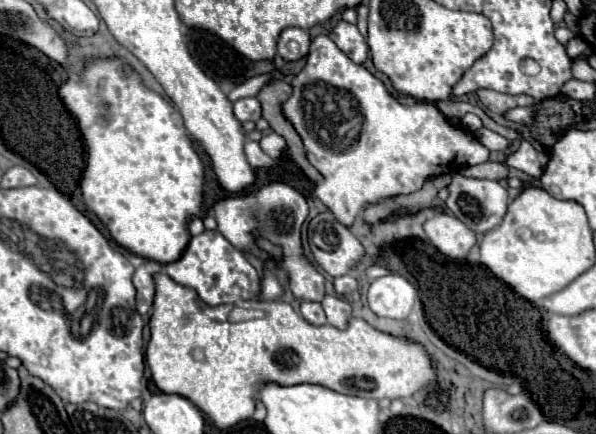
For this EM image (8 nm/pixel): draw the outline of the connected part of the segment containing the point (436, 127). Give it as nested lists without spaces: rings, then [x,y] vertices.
[[[325,34],[313,38],[311,42],[311,50],[309,50],[309,58],[307,58],[307,64],[305,68],[293,78],[293,94],[291,98],[283,104],[283,112],[285,116],[291,120],[291,124],[295,126],[295,130],[299,132],[299,136],[303,138],[303,144],[305,144],[305,150],[307,150],[307,158],[309,162],[323,174],[323,182],[315,188],[315,196],[335,214],[335,218],[343,224],[343,226],[351,226],[357,218],[357,214],[361,212],[361,208],[365,208],[367,204],[371,202],[381,202],[383,198],[389,198],[389,196],[397,196],[397,194],[411,194],[415,190],[419,190],[423,186],[423,182],[429,178],[429,176],[439,176],[439,174],[453,174],[457,170],[461,170],[463,166],[473,166],[473,164],[483,164],[489,160],[489,150],[481,144],[481,140],[477,136],[473,136],[467,128],[463,126],[455,126],[453,122],[449,122],[433,102],[425,102],[425,100],[419,100],[417,104],[413,106],[407,106],[407,104],[401,104],[393,98],[393,94],[385,88],[385,84],[373,76],[363,64],[355,64],[347,54],[343,54]]]

